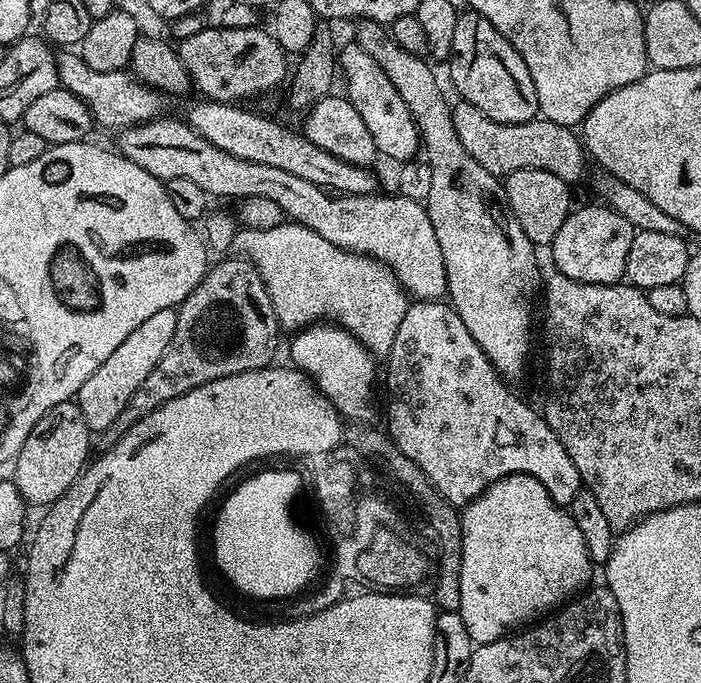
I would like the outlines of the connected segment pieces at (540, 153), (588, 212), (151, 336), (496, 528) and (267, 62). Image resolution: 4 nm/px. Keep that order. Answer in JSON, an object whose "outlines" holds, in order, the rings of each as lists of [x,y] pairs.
{"outlines":[[[[465,100],[455,105],[452,121],[458,139],[462,146],[466,146],[466,154],[470,154],[470,158],[474,158],[474,162],[478,162],[478,166],[482,166],[482,170],[492,176],[507,178],[514,174],[514,170],[546,170],[570,186],[576,186],[584,176],[586,149],[581,137],[573,129],[558,122],[543,118],[527,120],[521,124],[494,122],[494,118],[486,118],[478,106]]],[[[607,206],[599,207],[577,207],[568,213],[566,222],[562,222],[562,230],[558,230],[550,245],[552,260],[556,263],[555,271],[566,278],[574,278],[578,282],[587,284],[618,284],[625,279],[626,254],[630,254],[630,242],[634,229],[630,222],[626,222],[626,218],[622,218],[622,214]]],[[[176,308],[158,310],[158,314],[146,318],[146,322],[142,322],[142,326],[138,326],[138,330],[134,330],[134,334],[130,334],[130,338],[126,338],[126,342],[122,342],[122,346],[118,346],[118,350],[90,374],[90,378],[86,378],[86,382],[82,382],[74,403],[82,410],[89,432],[95,434],[106,430],[106,426],[126,410],[126,402],[130,402],[134,390],[146,382],[150,370],[158,366],[162,354],[166,354],[166,346],[170,346],[170,338],[174,338],[176,311]]],[[[514,474],[491,484],[481,496],[463,505],[460,525],[462,602],[459,614],[462,622],[466,622],[466,630],[470,633],[473,645],[500,640],[515,633],[521,626],[531,625],[545,614],[559,609],[589,583],[587,580],[594,571],[586,542],[578,531],[571,511],[554,503],[546,486],[542,486],[542,482],[533,476]]],[[[205,27],[200,33],[179,41],[180,60],[186,66],[195,89],[199,89],[203,97],[225,102],[244,102],[247,96],[260,96],[280,83],[285,83],[290,64],[284,61],[284,47],[274,39],[271,31],[264,29],[263,32],[262,28],[226,30]]]]}

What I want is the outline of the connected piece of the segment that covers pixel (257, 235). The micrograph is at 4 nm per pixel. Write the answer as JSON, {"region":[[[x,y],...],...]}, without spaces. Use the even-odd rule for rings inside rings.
{"region":[[[285,222],[261,232],[241,227],[233,238],[231,251],[241,257],[247,257],[257,268],[262,282],[265,283],[265,290],[269,292],[270,302],[273,303],[274,314],[281,329],[299,330],[317,322],[335,322],[341,328],[348,329],[350,335],[357,336],[373,357],[386,358],[390,354],[398,322],[402,322],[410,300],[384,261],[363,256],[361,252],[347,252],[345,248],[326,242],[322,234],[295,222]]]}

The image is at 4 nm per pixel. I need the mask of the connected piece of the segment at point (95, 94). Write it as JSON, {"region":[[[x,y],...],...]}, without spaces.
{"region":[[[64,50],[57,55],[59,87],[70,90],[90,110],[93,121],[104,128],[119,130],[129,128],[135,124],[144,124],[148,120],[159,120],[165,115],[164,112],[170,104],[169,97],[143,85],[131,71],[122,72],[99,72],[90,70],[86,62],[75,51]]]}

